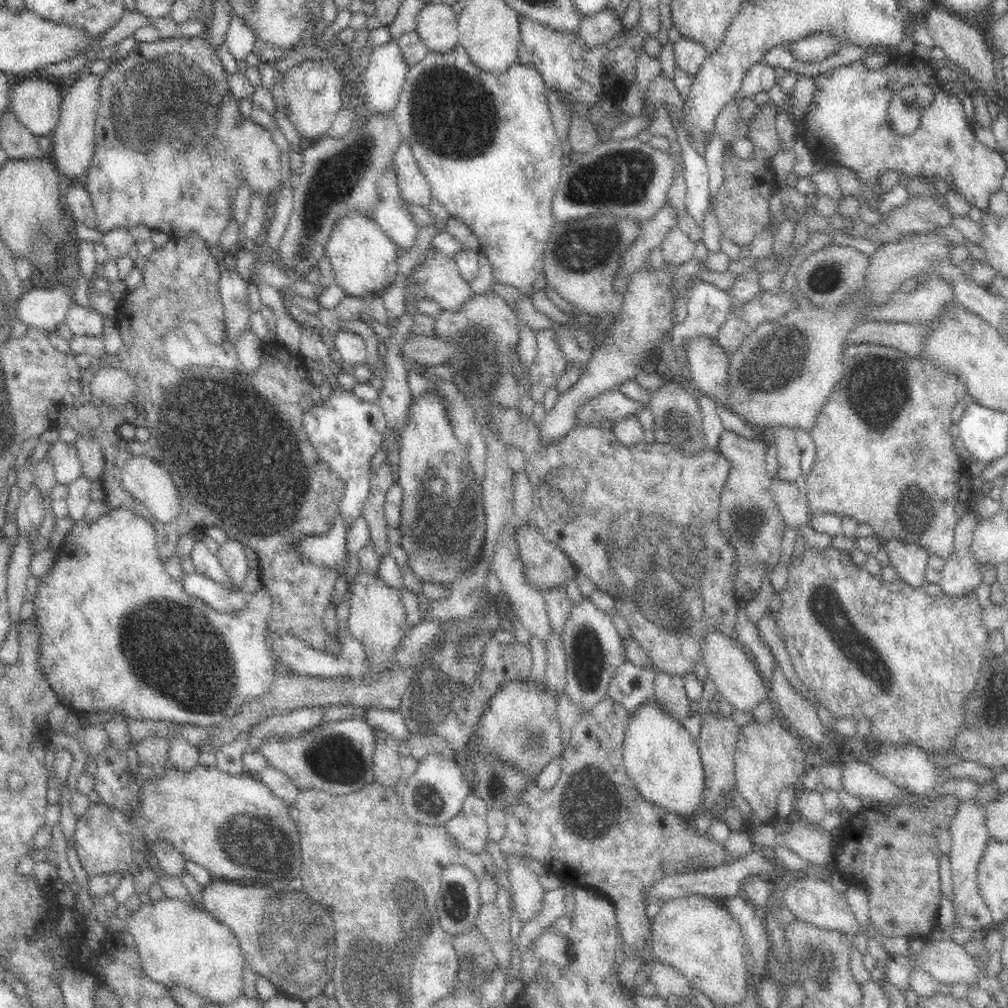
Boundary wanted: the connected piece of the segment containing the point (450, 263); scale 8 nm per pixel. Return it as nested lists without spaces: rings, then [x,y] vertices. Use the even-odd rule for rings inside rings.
[[[435,251],[435,255],[430,259],[421,270],[414,274],[416,283],[424,283],[426,287],[426,295],[428,298],[434,300],[441,308],[442,311],[452,312],[458,314],[464,310],[464,306],[476,298],[475,292],[471,288],[471,284],[462,279],[459,274],[456,261],[452,257],[446,256],[444,253]]]

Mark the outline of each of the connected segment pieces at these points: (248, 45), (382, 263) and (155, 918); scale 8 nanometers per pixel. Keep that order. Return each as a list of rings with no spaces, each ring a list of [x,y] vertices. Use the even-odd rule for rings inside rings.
[[[232,15],[224,46],[234,60],[240,63],[245,62],[247,66],[247,58],[253,54],[255,42],[254,33],[244,23],[244,19]]]
[[[348,210],[340,221],[332,226],[332,232],[328,236],[326,242],[325,260],[328,260],[334,271],[334,278],[336,283],[344,289],[346,295],[354,296],[369,296],[381,295],[393,284],[397,273],[396,259],[399,254],[397,253],[396,245],[392,242],[391,238],[380,228],[380,225],[366,216],[359,210]]]
[[[165,898],[154,901],[153,904],[142,904],[137,910],[130,912],[125,921],[124,930],[132,935],[142,970],[154,982],[167,988],[176,985],[188,989],[204,999],[204,1004],[229,1005],[243,994],[244,969],[248,966],[239,940],[228,926],[218,922],[206,910],[192,908],[176,898]]]

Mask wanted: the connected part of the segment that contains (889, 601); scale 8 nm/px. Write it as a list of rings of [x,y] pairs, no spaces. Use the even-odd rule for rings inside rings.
[[[835,545],[827,548],[824,552],[806,549],[802,560],[794,563],[793,566],[789,566],[787,583],[781,597],[783,601],[780,613],[774,615],[779,635],[781,638],[785,638],[789,660],[794,667],[796,677],[813,696],[815,702],[820,703],[820,706],[830,712],[834,718],[856,718],[858,721],[861,719],[871,720],[872,733],[869,740],[875,742],[885,740],[895,745],[913,744],[935,755],[942,765],[950,762],[950,758],[946,755],[950,748],[950,740],[956,736],[960,726],[964,724],[964,702],[972,694],[972,690],[976,688],[976,680],[980,676],[982,662],[991,656],[988,649],[990,632],[982,623],[983,609],[977,603],[975,590],[956,598],[950,598],[942,591],[931,597],[924,587],[913,587],[902,580],[888,582],[881,576],[874,577],[866,573],[864,567],[850,564],[846,551]]]

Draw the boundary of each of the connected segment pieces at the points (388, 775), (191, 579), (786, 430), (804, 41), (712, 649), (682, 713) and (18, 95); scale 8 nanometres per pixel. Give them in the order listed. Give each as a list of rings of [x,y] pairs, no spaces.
[[[385,733],[375,742],[374,775],[376,783],[385,790],[393,790],[402,780],[400,758],[397,754],[396,740],[392,735]]]
[[[185,567],[179,580],[188,596],[200,599],[218,612],[233,613],[242,610],[250,595],[245,591],[228,593],[224,587],[193,568]]]
[[[776,427],[770,432],[776,444],[778,468],[777,475],[788,482],[796,483],[802,474],[800,448],[798,447],[796,427]]]
[[[810,35],[792,43],[788,51],[794,60],[802,64],[818,64],[839,48],[840,43],[832,35]]]
[[[710,631],[704,637],[704,650],[702,663],[707,668],[709,678],[717,686],[717,694],[722,694],[725,701],[730,704],[733,711],[752,712],[760,703],[768,701],[768,685],[755,664],[750,662],[738,641],[732,641],[728,635],[720,631]]]
[[[659,672],[655,676],[653,699],[682,723],[694,712],[691,708],[691,700],[684,689],[683,677]]]
[[[42,74],[16,79],[10,96],[18,122],[35,136],[50,136],[62,100],[54,80]]]

